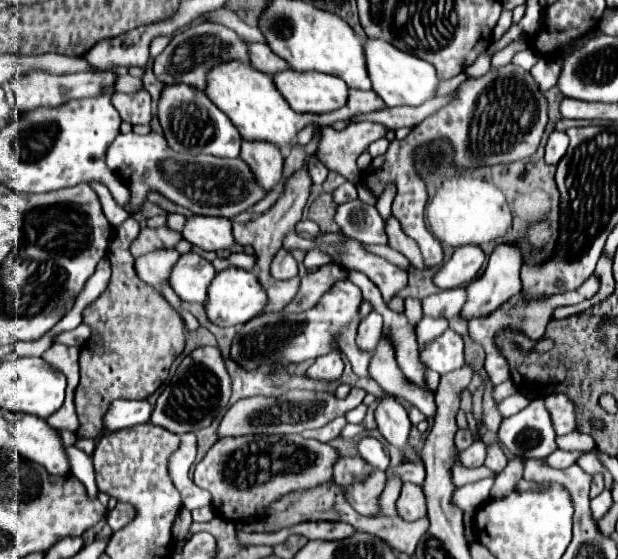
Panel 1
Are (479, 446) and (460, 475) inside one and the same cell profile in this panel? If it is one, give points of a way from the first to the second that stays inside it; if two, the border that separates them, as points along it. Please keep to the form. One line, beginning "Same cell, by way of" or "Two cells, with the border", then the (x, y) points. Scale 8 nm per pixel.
Two cells, with the border (459, 451), (459, 461), (462, 464), (464, 464), (465, 467), (480, 467), (484, 465)

